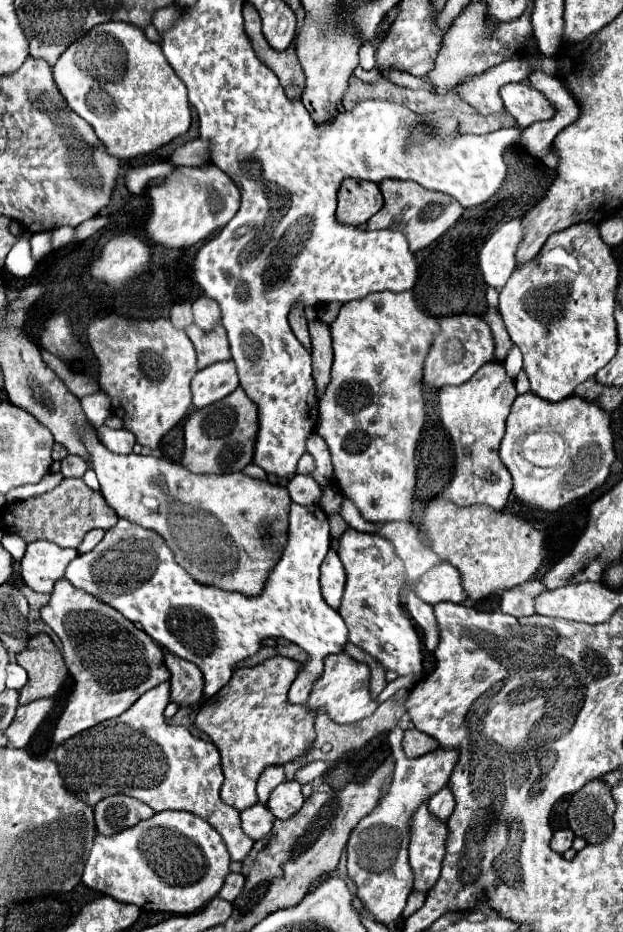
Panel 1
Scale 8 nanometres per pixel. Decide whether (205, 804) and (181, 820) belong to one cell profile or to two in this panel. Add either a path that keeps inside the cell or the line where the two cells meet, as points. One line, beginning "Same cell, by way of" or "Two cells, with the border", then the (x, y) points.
Two cells, with the border (155, 812), (167, 810), (189, 811), (205, 819), (222, 836), (231, 861)

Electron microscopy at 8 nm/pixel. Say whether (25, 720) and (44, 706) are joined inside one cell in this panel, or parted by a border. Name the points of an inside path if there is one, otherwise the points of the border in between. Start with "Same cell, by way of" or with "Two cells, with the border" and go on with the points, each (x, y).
Same cell, by way of (33, 712)

